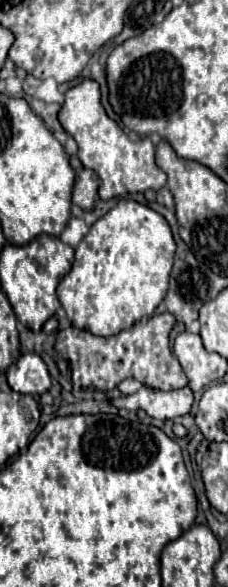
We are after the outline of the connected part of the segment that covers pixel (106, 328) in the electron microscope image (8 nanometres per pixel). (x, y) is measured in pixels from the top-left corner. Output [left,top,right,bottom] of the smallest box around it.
[57,199,175,337]

